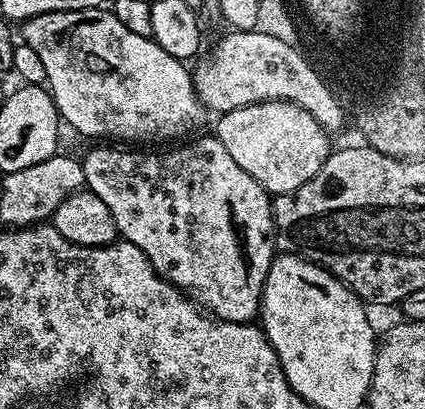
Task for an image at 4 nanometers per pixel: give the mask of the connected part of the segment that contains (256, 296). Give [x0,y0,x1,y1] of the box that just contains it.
[83,136,274,322]

